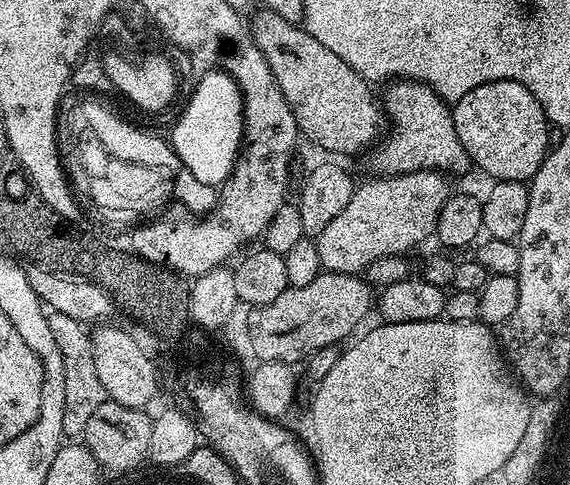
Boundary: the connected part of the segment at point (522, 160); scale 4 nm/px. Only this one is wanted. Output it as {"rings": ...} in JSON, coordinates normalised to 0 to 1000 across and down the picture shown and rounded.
{"rings":[[[860,167],[830,179],[823,196],[796,210],[791,235],[802,287],[816,303],[819,330],[868,373],[930,375],[963,313],[963,252],[949,212],[914,171]]]}

